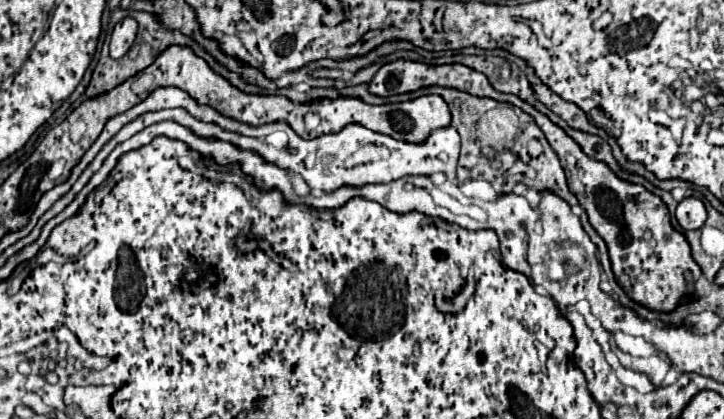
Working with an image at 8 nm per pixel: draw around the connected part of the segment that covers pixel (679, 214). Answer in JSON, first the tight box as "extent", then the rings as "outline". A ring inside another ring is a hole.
{"extent":[676,197,706,229],"outline":[[[686,197],[680,201],[676,209],[676,219],[682,225],[682,229],[698,229],[706,221],[706,209],[704,203],[696,197]]]}

